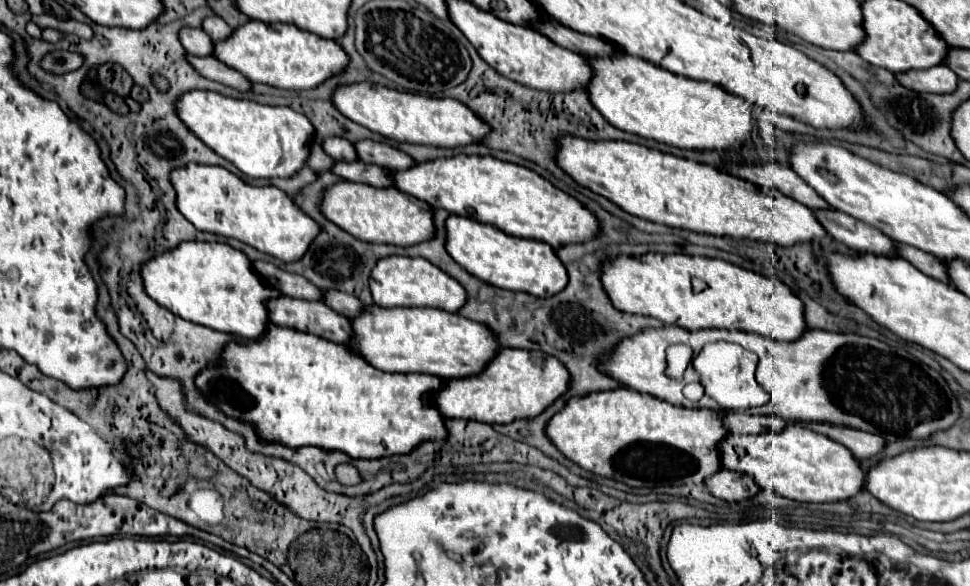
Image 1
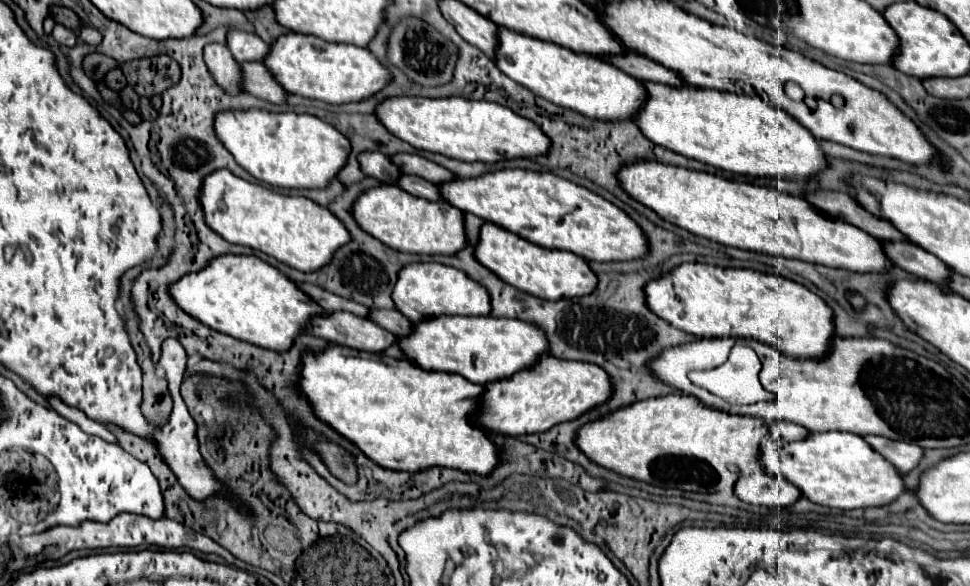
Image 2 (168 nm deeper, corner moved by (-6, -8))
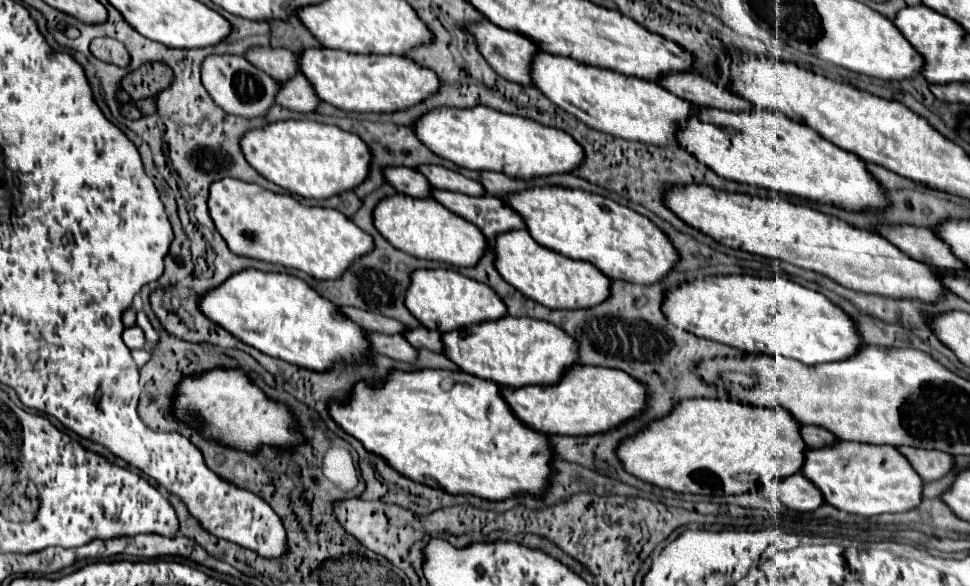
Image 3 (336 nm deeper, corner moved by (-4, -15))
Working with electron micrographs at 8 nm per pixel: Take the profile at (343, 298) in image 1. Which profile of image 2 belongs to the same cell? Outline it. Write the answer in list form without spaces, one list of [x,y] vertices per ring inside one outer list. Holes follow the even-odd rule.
[[[371,309],[369,319],[375,321],[377,325],[381,325],[383,329],[391,331],[391,333],[397,335],[397,337],[405,337],[405,335],[411,335],[411,333],[413,333],[413,323],[411,323],[405,315],[401,315],[399,311]]]

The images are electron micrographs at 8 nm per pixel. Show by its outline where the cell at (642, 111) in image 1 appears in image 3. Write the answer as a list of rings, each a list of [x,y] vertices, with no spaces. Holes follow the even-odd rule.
[[[699,108],[689,120],[683,120],[675,138],[685,152],[727,180],[793,194],[821,204],[835,204],[855,212],[887,206],[885,188],[865,170],[861,158],[837,148],[815,130],[793,122],[779,110],[769,112],[755,108],[727,112]]]

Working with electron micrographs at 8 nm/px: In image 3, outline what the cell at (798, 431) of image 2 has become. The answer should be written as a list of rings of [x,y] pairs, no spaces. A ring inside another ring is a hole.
[[[801,426],[799,428],[799,434],[803,438],[803,442],[807,444],[807,448],[821,448],[823,444],[833,444],[835,438],[823,430],[823,428],[817,428],[817,426]]]

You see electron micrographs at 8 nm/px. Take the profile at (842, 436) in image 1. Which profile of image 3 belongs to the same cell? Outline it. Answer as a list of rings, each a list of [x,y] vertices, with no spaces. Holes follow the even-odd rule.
[[[899,446],[897,450],[909,460],[913,470],[919,472],[923,482],[933,482],[933,480],[943,478],[953,466],[953,456],[947,456],[945,452],[907,448],[907,446]]]

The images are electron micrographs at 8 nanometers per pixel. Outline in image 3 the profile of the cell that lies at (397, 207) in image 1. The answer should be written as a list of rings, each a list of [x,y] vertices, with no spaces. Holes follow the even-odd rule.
[[[403,194],[385,196],[373,210],[373,224],[393,248],[415,258],[441,260],[451,266],[471,266],[485,250],[485,236],[475,224],[429,198],[411,198]]]

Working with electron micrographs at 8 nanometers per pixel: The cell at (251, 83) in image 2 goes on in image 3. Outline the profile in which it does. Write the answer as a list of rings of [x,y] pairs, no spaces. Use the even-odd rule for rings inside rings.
[[[295,74],[289,80],[279,82],[275,104],[293,112],[313,112],[319,102],[315,100],[315,92],[311,92],[311,84],[307,84],[307,78]]]

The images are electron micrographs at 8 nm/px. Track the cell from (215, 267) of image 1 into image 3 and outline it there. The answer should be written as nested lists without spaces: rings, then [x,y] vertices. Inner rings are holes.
[[[253,268],[235,272],[221,286],[205,292],[199,310],[259,352],[311,370],[327,370],[337,360],[361,360],[371,350],[363,328],[291,274]]]

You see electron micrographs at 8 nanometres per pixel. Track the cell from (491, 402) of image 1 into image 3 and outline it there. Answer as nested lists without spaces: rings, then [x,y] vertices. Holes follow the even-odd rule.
[[[573,364],[565,370],[561,380],[551,386],[523,386],[523,388],[503,388],[503,398],[507,400],[511,412],[519,416],[519,420],[537,430],[541,434],[597,434],[617,424],[637,416],[645,408],[645,388],[637,380],[633,380],[623,370],[599,368],[599,366],[581,366]]]

